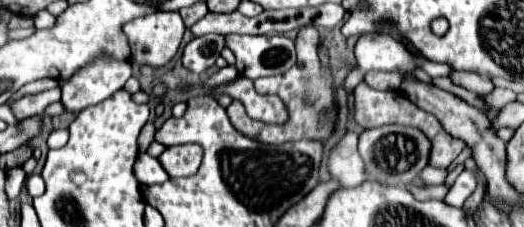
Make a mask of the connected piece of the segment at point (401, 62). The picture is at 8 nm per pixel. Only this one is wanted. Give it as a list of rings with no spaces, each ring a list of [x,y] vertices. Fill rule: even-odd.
[[[362,35],[356,43],[356,61],[358,61],[358,67],[348,75],[344,87],[348,91],[352,91],[360,81],[364,81],[364,75],[368,71],[390,71],[390,73],[404,73],[404,75],[412,75],[416,69],[422,69],[426,71],[430,77],[450,77],[452,75],[452,67],[448,63],[436,63],[436,61],[430,61],[430,59],[424,59],[424,57],[418,57],[414,53],[408,51],[408,47],[390,37],[390,35]]]

